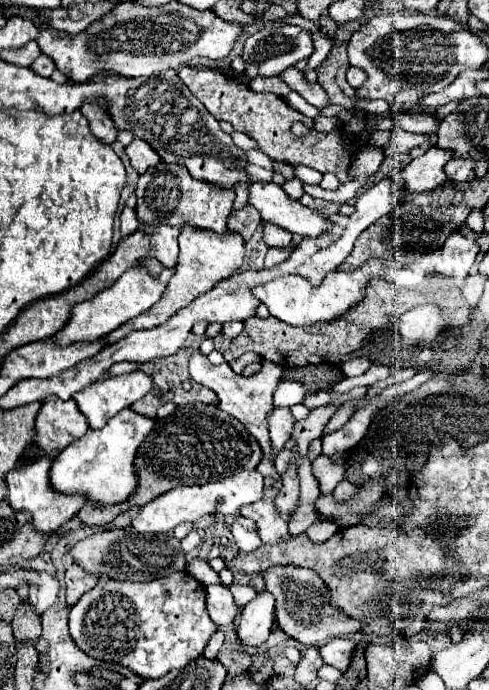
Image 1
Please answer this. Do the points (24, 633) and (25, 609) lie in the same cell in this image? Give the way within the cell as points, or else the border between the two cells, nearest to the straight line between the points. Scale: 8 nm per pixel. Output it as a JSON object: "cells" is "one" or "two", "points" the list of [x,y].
{"cells":"one","points":[[30,620]]}

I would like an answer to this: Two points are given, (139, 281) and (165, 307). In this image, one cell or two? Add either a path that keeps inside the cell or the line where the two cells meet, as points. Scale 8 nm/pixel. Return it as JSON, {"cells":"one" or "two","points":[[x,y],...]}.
{"cells":"two","points":[[104,337],[116,331],[117,327],[148,311],[149,307],[157,303],[163,291],[165,291],[167,283],[175,274],[174,268]]}

